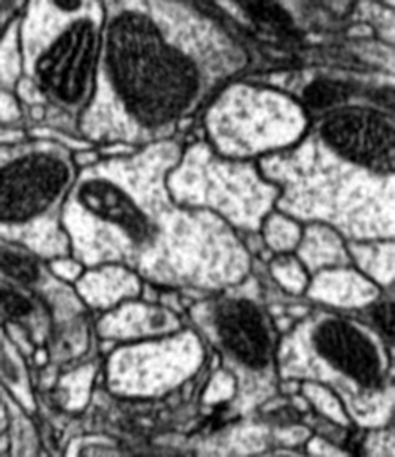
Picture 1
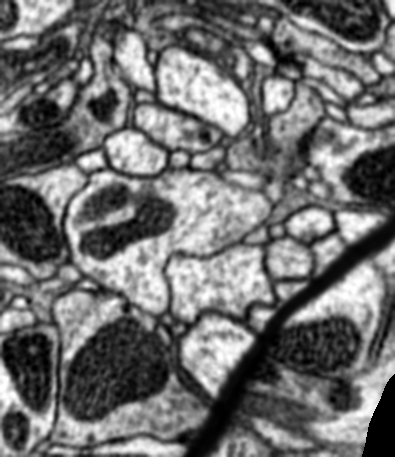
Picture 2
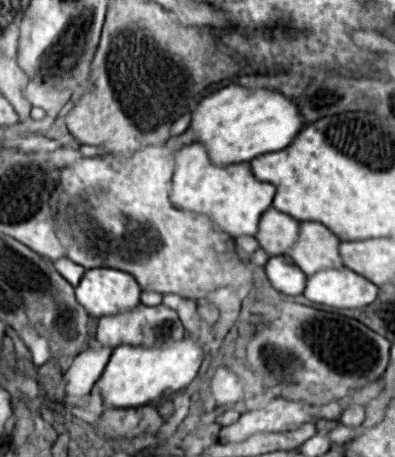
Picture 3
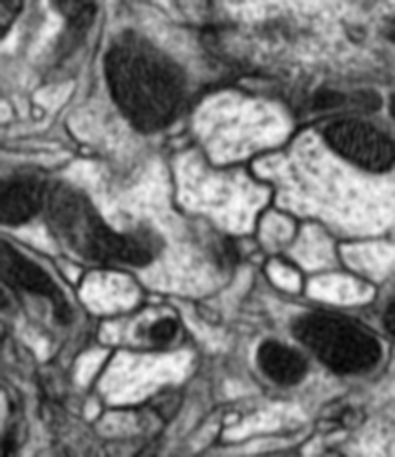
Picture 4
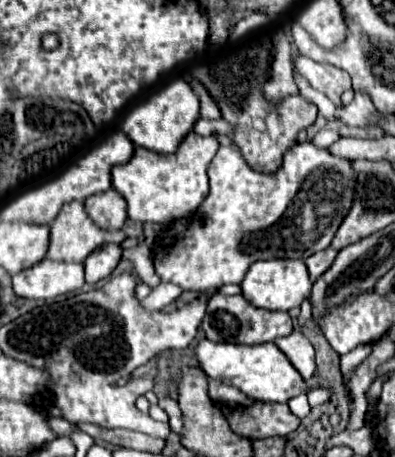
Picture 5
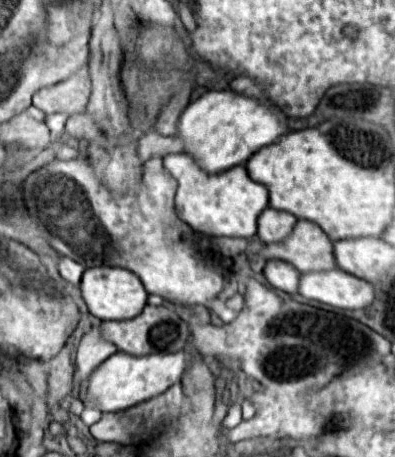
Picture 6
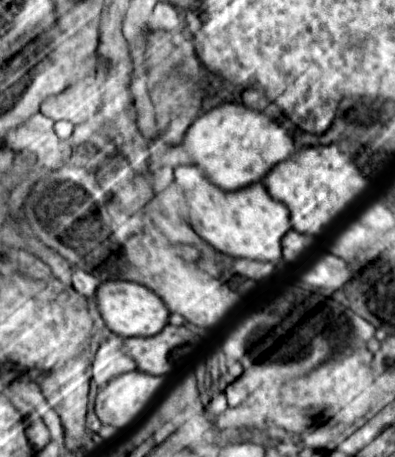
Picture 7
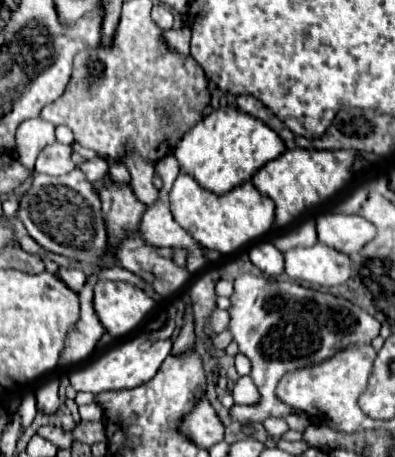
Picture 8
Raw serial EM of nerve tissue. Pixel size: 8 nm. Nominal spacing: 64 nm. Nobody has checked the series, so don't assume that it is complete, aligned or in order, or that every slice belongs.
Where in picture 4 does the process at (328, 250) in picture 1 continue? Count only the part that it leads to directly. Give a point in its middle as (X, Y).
(313, 252)

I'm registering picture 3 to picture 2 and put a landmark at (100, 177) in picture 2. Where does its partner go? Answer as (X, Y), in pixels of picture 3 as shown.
(80, 256)

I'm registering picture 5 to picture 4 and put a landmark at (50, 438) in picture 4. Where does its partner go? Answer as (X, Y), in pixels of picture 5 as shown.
(339, 431)

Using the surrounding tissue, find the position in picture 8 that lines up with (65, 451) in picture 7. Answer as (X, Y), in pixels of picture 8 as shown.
(36, 413)

